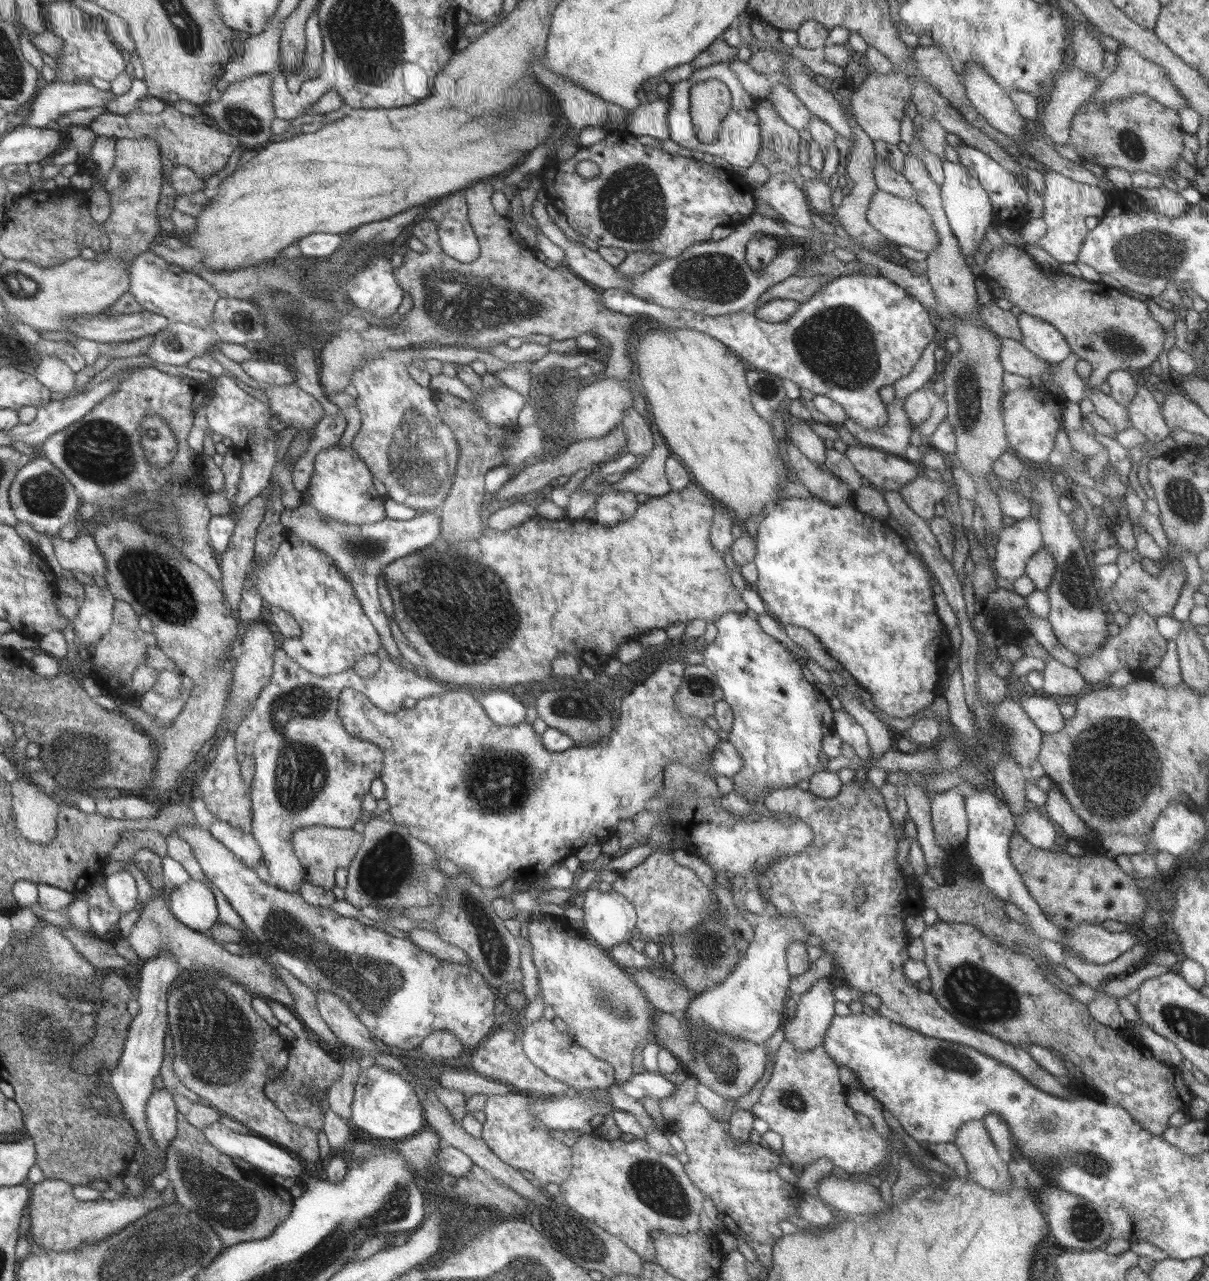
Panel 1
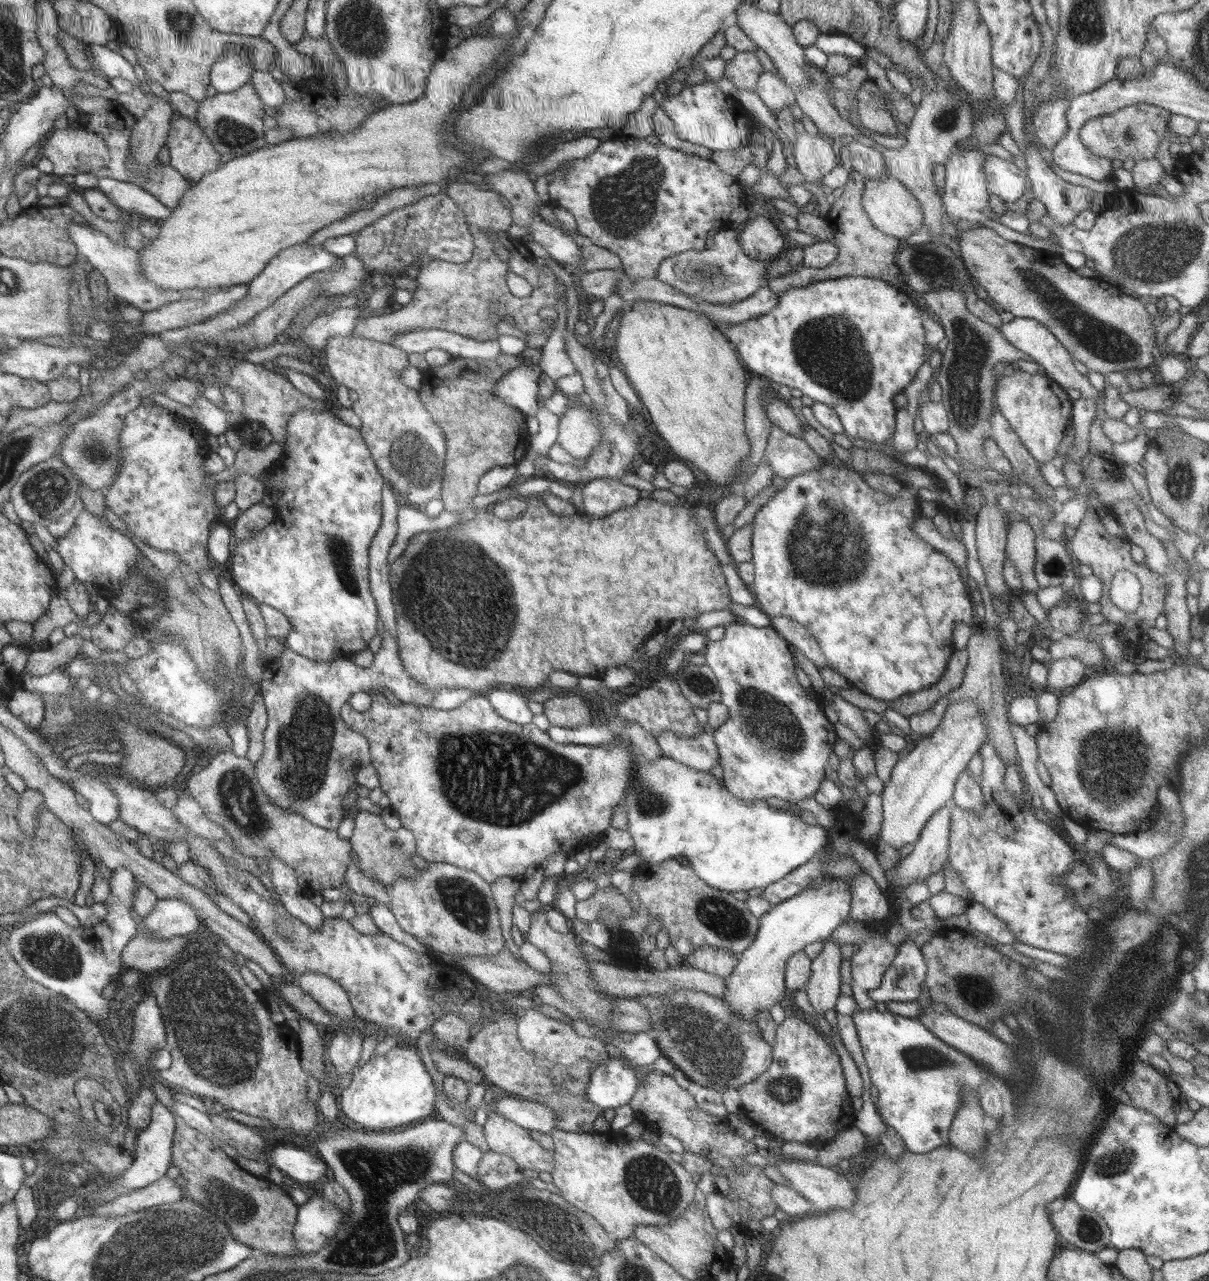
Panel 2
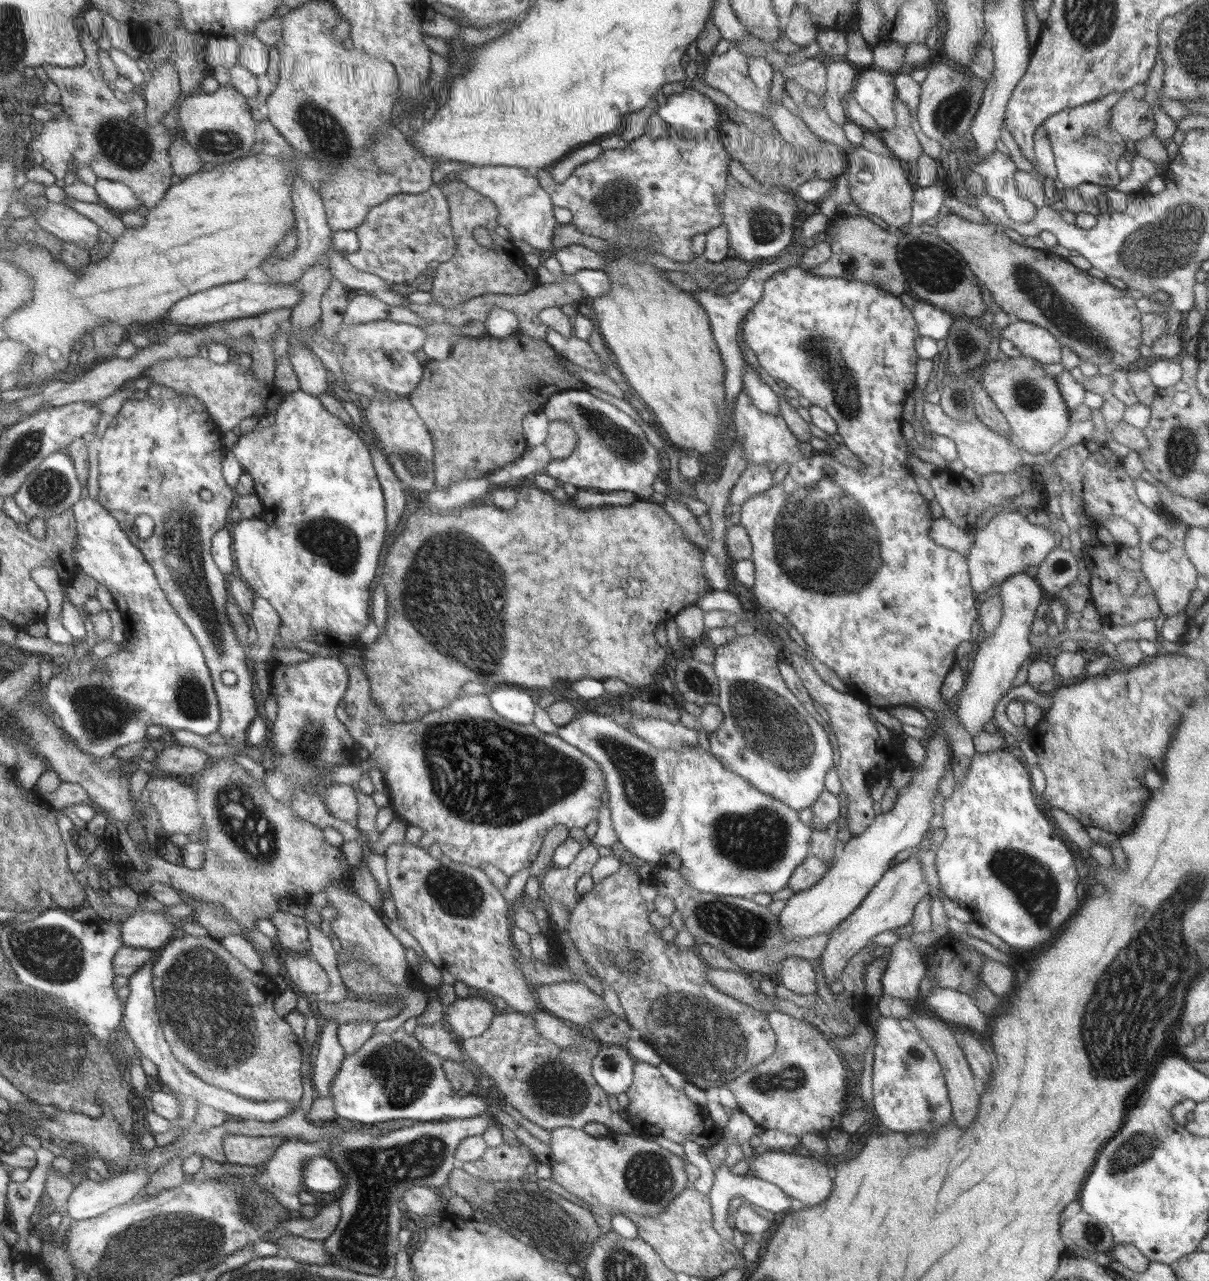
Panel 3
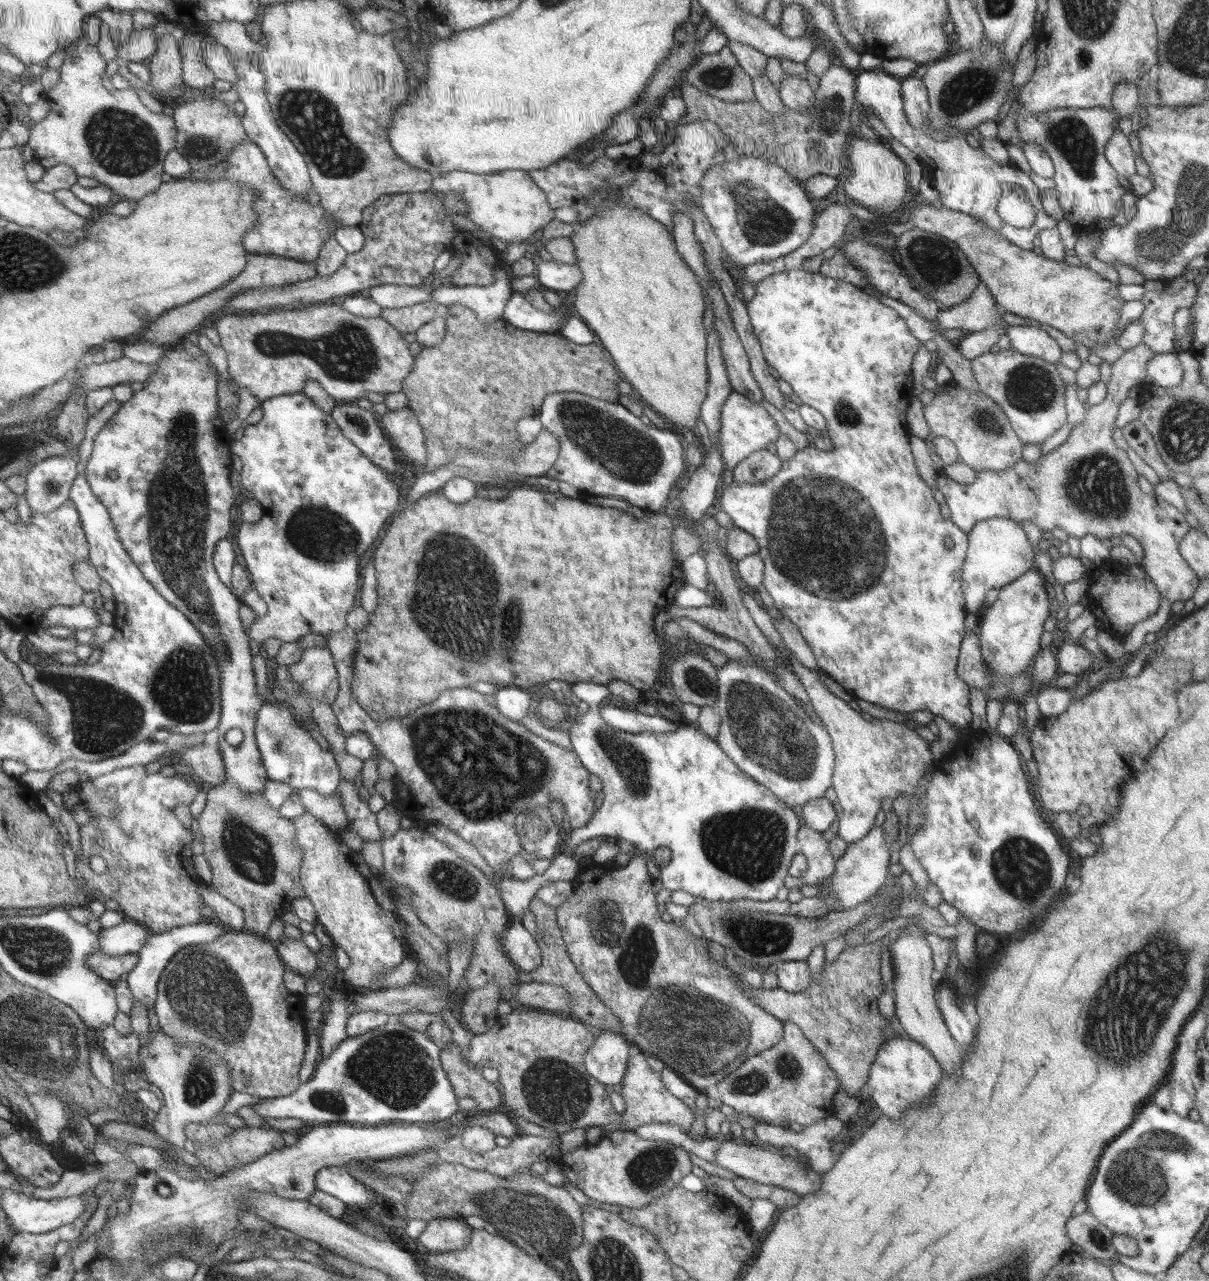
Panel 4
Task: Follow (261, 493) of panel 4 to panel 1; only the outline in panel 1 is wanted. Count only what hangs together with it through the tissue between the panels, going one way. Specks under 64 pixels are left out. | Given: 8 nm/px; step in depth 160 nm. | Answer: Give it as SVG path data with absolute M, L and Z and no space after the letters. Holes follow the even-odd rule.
M337 442L315 456L313 474L308 487L301 490L302 504L306 502L314 505L314 510L318 510L322 516L344 524L362 526L380 523L387 518L384 507L386 496L380 496L376 491L373 475L354 446L350 444L348 447L340 448L340 443ZM285 531L284 537L274 557L262 561L260 565L252 562L248 570L249 583L261 592L266 606L272 605L289 612L303 631L298 639L282 642L281 649L304 670L316 676L330 676L352 670L359 658L376 654L376 650L380 650L383 645L380 644L375 624L372 624L363 609L354 586L336 568L336 564L328 559L328 555L308 547L306 542L300 542L294 533Z

